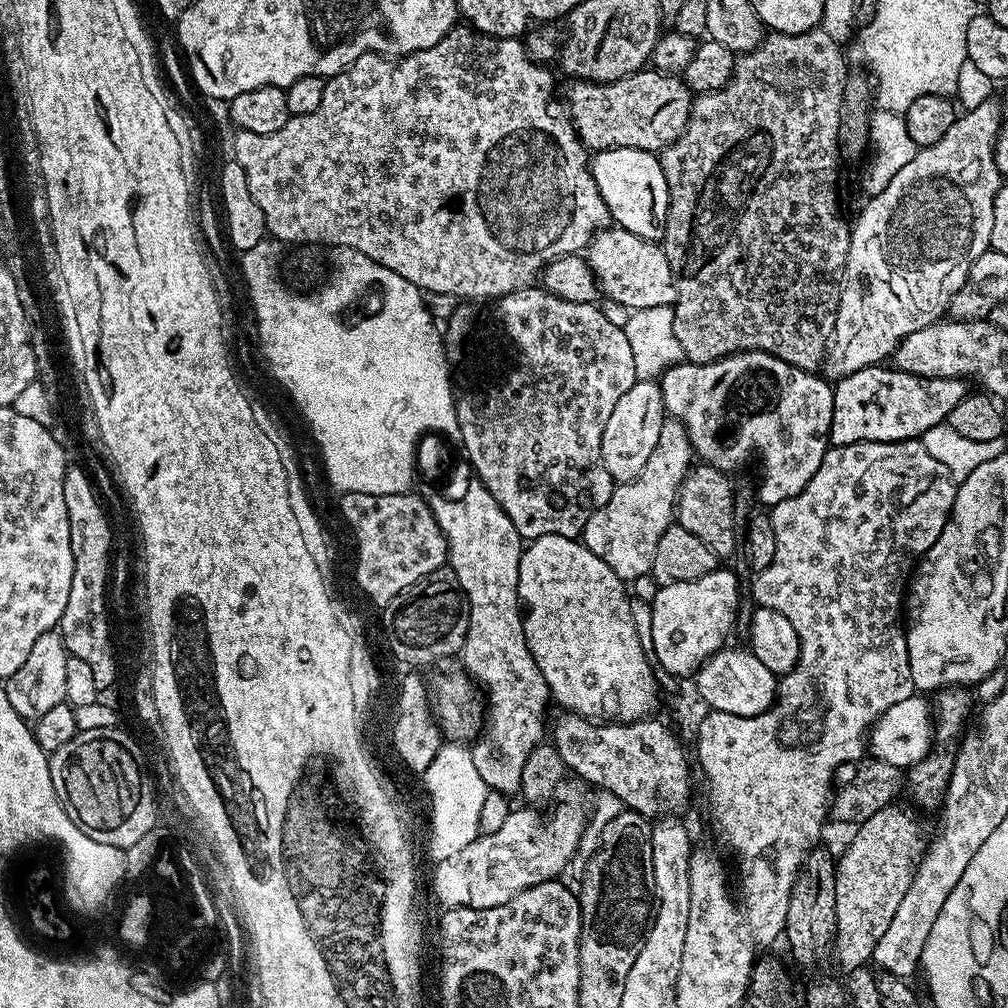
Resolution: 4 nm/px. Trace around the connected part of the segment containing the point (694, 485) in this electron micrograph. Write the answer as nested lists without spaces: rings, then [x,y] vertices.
[[[703,462],[697,463],[688,469],[687,476],[680,484],[680,495],[676,498],[676,514],[675,523],[682,525],[686,530],[690,530],[690,534],[702,542],[706,542],[706,546],[710,546],[710,550],[714,550],[714,554],[721,560],[728,560],[736,552],[736,531],[737,525],[732,518],[732,505],[734,503],[734,487],[730,481],[729,473],[719,472],[712,464]]]

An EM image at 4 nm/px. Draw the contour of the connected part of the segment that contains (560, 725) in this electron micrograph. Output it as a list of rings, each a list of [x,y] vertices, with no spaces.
[[[564,712],[553,728],[551,725],[550,740],[558,754],[562,754],[569,773],[577,772],[586,783],[597,784],[597,789],[616,795],[629,809],[639,809],[639,804],[652,804],[655,800],[668,808],[684,808],[692,792],[688,785],[688,760],[680,749],[681,741],[675,735],[672,737],[663,722],[656,719],[614,724],[593,722],[586,716]]]

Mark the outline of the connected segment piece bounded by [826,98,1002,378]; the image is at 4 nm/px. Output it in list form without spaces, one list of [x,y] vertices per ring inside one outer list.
[[[989,98],[980,103],[973,103],[973,108],[965,116],[964,113],[957,115],[954,126],[950,126],[950,130],[946,130],[946,134],[942,134],[942,138],[938,138],[938,142],[917,150],[914,158],[890,178],[889,184],[881,193],[877,196],[867,197],[868,205],[861,210],[856,224],[854,220],[850,228],[852,237],[850,238],[848,261],[844,267],[844,283],[840,290],[840,305],[836,311],[836,325],[832,331],[832,343],[826,357],[826,369],[828,368],[829,373],[827,372],[827,375],[829,377],[849,376],[863,368],[879,365],[884,360],[887,361],[892,353],[896,351],[896,347],[907,336],[914,334],[914,330],[922,330],[926,326],[937,323],[947,313],[952,296],[958,294],[958,290],[962,290],[962,286],[970,274],[970,266],[974,266],[974,262],[983,252],[991,249],[990,230],[994,230],[994,194],[998,194],[1002,183],[1002,177],[996,165],[996,136],[1000,133],[1001,105],[999,103],[995,104],[994,101],[995,99]]]

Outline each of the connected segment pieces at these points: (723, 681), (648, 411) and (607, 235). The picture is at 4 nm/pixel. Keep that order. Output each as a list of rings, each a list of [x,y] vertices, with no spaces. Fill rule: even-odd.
[[[725,646],[714,653],[694,674],[694,688],[711,711],[754,717],[775,703],[779,692],[778,678],[754,658],[751,650],[741,648]]]
[[[637,380],[622,398],[618,398],[606,422],[606,430],[602,432],[602,462],[616,484],[625,484],[642,474],[642,466],[646,466],[646,458],[650,458],[654,446],[658,446],[658,434],[662,434],[664,427],[666,413],[659,383]]]
[[[609,226],[592,237],[592,243],[586,249],[586,259],[593,272],[596,273],[601,293],[605,297],[608,295],[614,303],[628,308],[627,310],[675,305],[676,279],[672,277],[670,262],[666,262],[666,254],[659,243],[630,234],[625,228]]]

